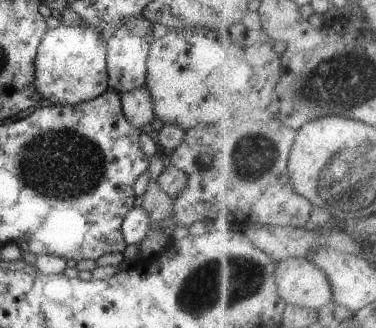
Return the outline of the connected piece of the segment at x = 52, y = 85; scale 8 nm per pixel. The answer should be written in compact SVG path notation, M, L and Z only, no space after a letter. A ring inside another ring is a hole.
M88 25L49 29L35 59L36 87L42 97L58 105L78 105L108 91L107 43L100 32Z

